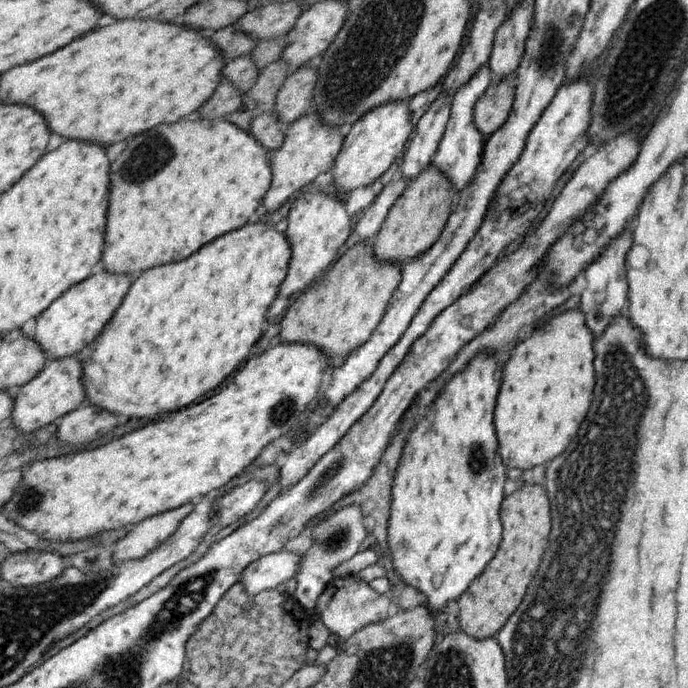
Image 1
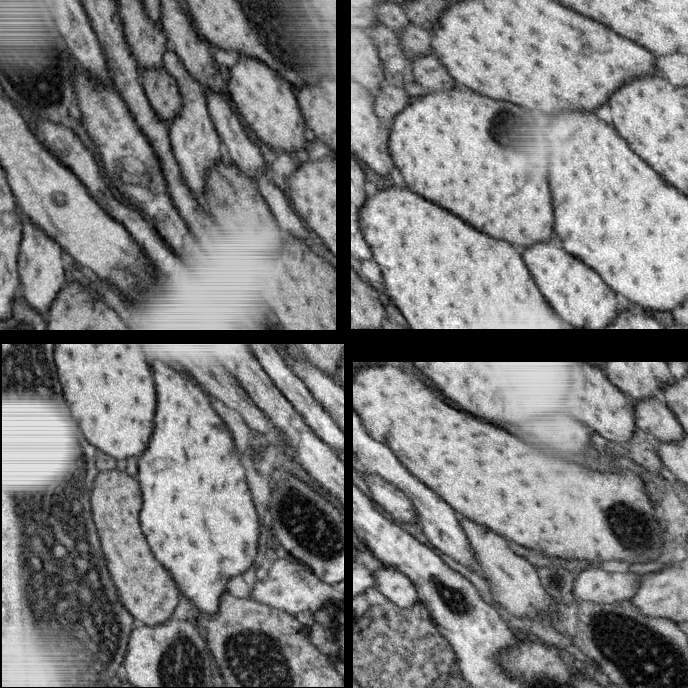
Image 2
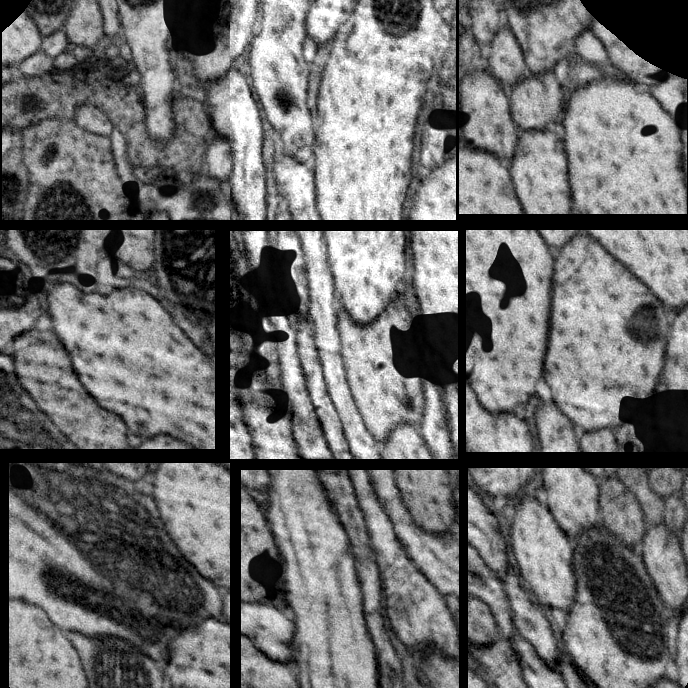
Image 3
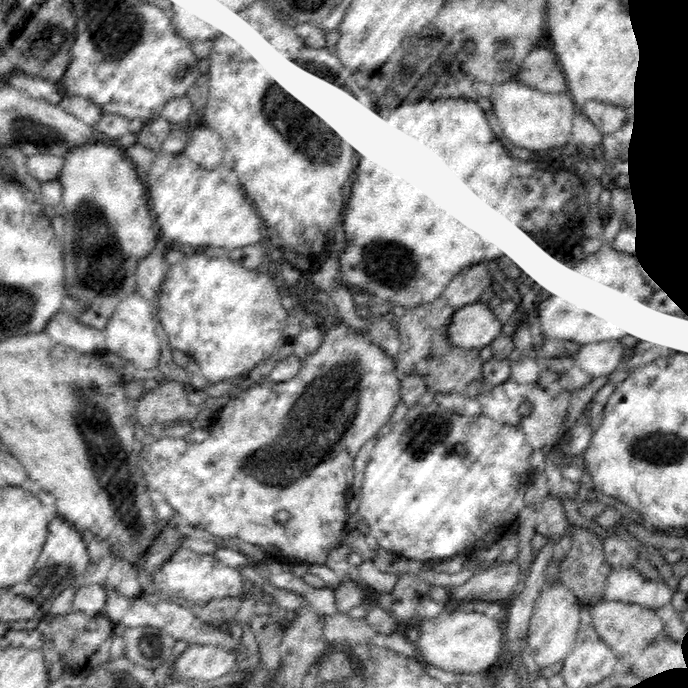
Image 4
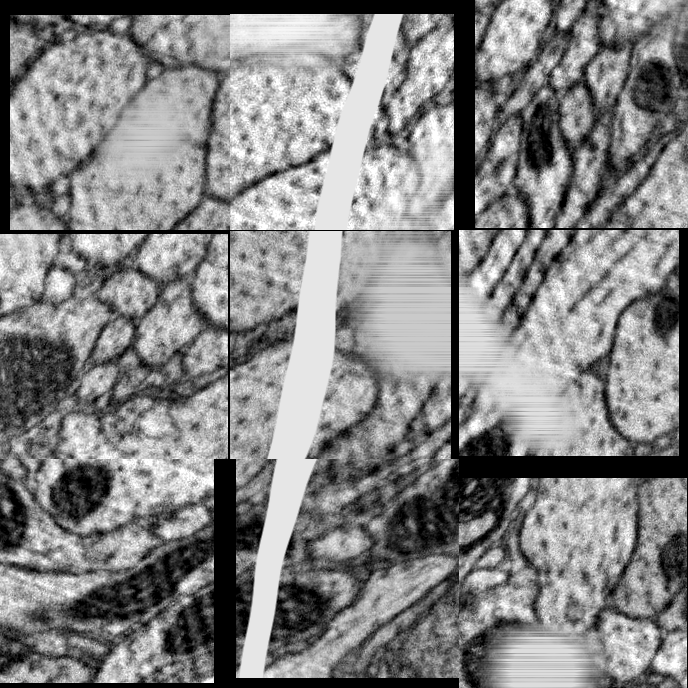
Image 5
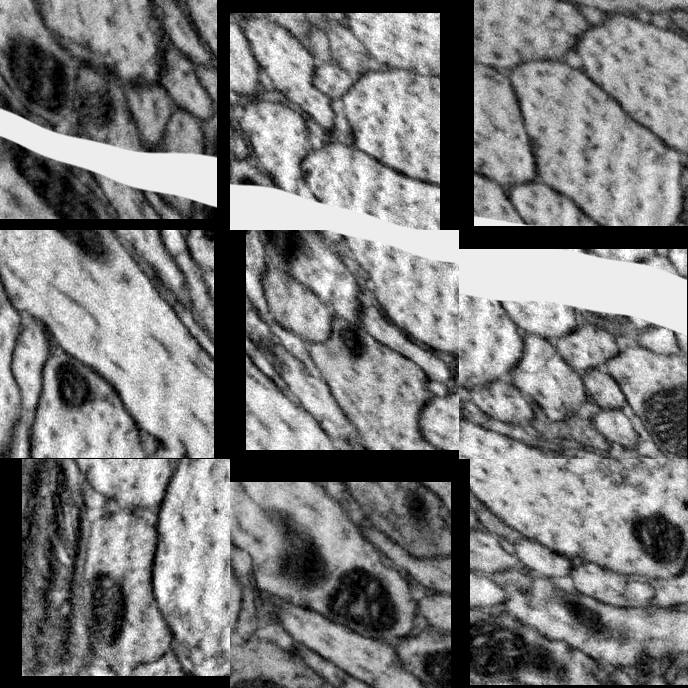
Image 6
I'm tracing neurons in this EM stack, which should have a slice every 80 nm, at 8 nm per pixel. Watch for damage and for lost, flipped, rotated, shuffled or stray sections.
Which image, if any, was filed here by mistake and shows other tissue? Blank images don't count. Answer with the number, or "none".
4

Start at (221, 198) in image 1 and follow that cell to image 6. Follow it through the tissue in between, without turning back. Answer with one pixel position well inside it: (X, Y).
(425, 130)

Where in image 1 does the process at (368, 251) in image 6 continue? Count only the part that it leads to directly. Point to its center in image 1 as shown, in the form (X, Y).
(184, 328)

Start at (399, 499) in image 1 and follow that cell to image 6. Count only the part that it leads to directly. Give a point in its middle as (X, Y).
(211, 565)

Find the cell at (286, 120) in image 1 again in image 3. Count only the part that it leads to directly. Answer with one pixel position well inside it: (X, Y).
(621, 515)

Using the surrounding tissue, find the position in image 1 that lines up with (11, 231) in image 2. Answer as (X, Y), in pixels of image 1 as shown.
(635, 268)

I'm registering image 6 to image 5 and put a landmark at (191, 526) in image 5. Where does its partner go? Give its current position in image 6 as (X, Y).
(547, 567)

